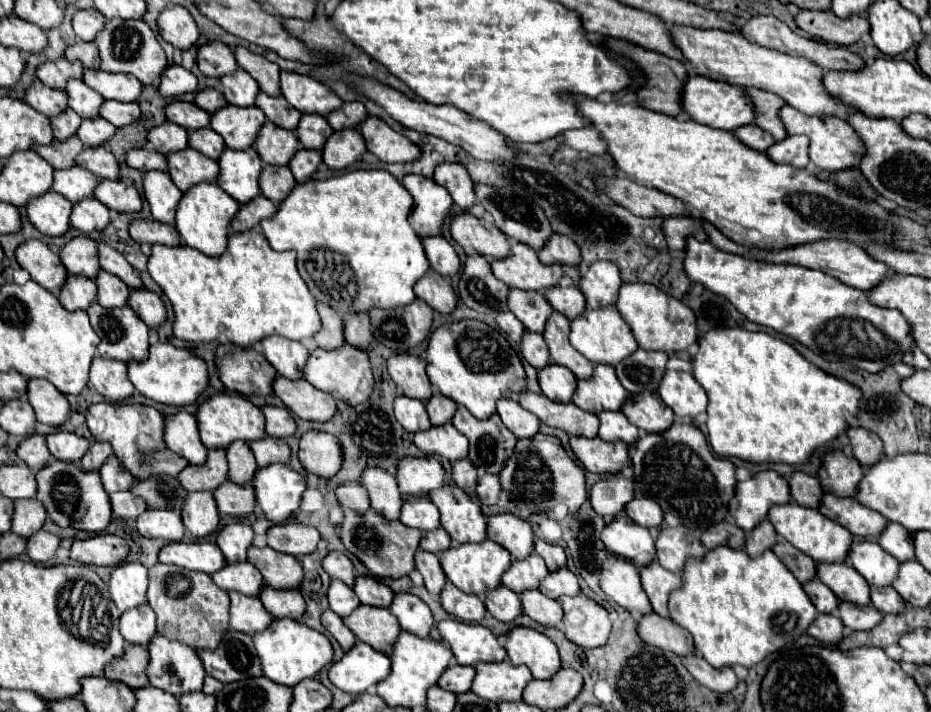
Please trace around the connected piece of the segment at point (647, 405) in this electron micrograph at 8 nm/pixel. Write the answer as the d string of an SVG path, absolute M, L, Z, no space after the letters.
M639 394L631 396L629 402L625 402L623 414L629 418L631 424L637 428L649 432L649 434L661 434L669 430L675 422L673 410L665 406L661 396L655 394Z

